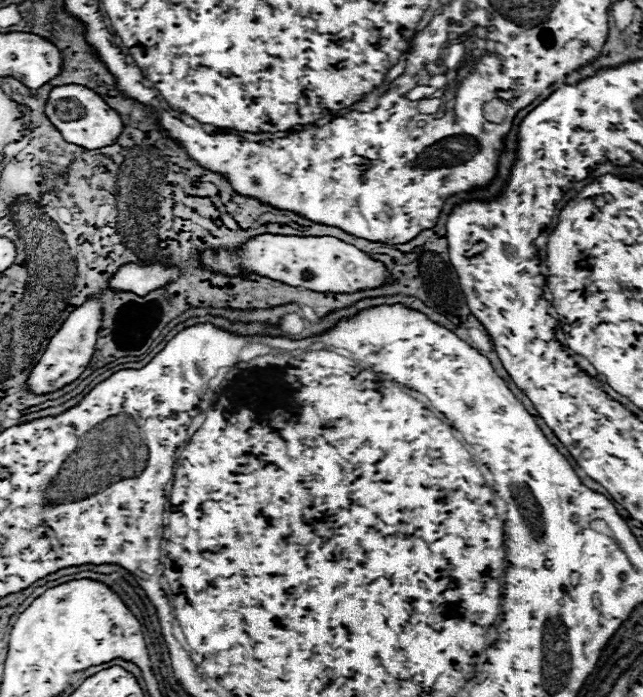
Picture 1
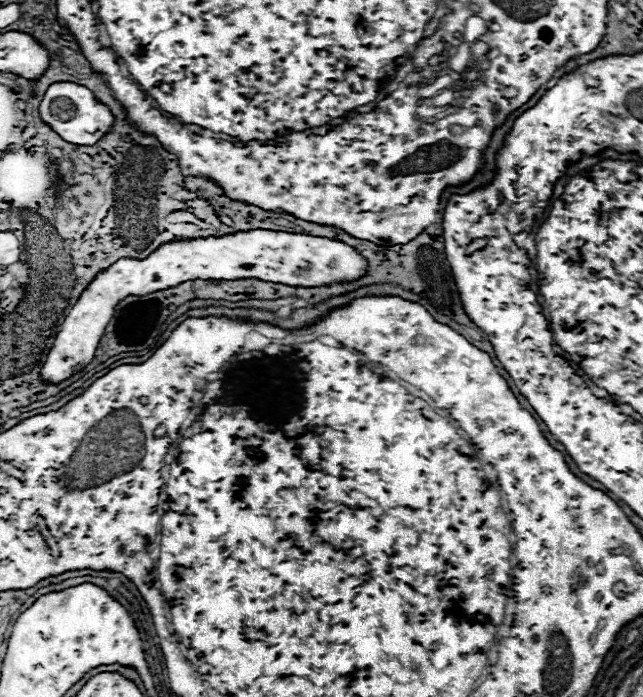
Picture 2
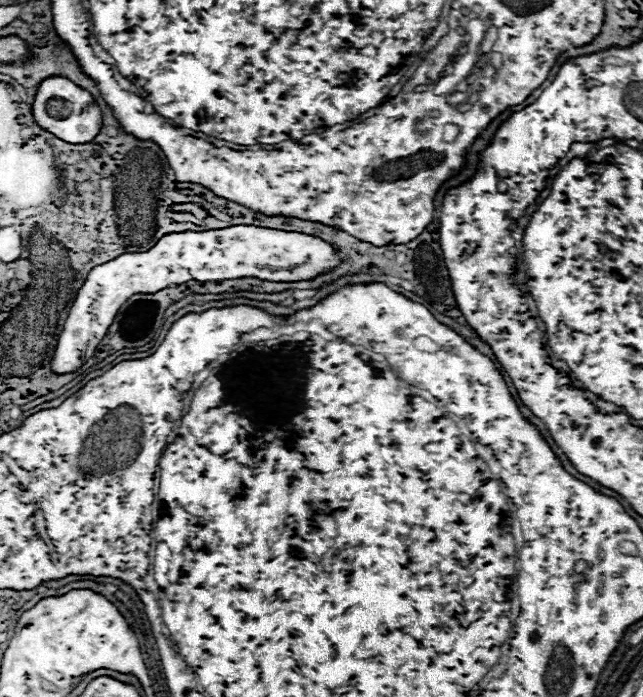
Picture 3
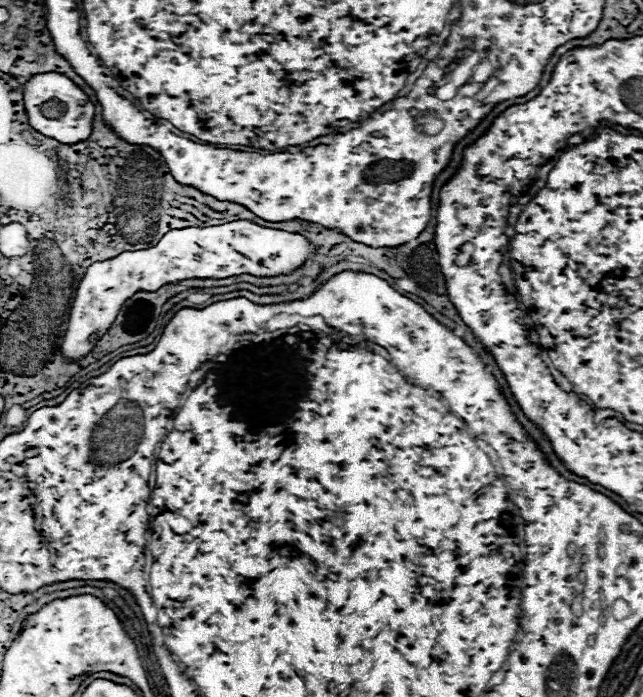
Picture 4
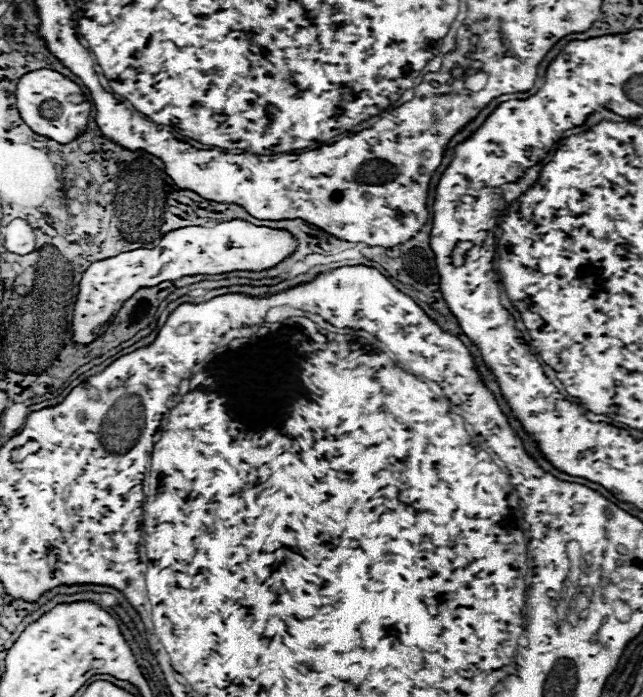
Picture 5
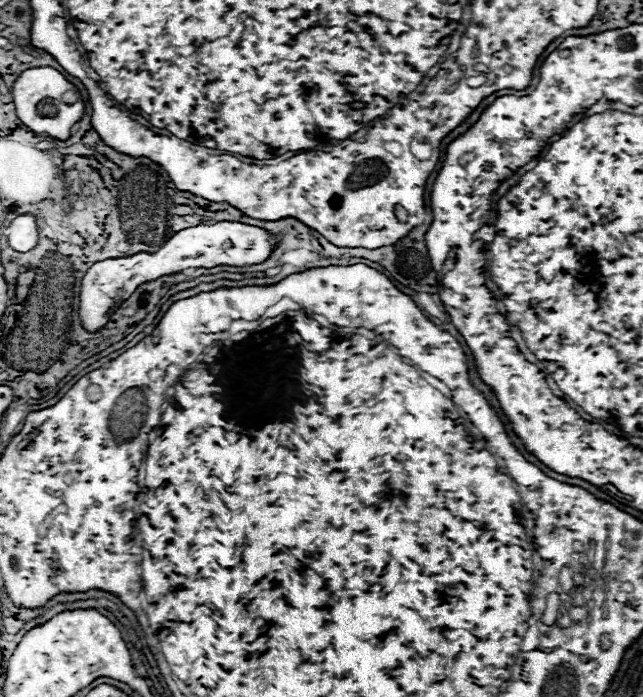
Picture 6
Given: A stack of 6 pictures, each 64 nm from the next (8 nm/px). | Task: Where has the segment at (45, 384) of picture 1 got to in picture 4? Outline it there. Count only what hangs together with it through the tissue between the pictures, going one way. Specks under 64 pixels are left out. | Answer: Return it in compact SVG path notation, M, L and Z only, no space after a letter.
M238 220L238 222L228 222L220 226L210 226L210 228L182 228L182 230L170 230L162 236L162 240L148 248L148 250L136 250L136 252L122 252L116 258L104 260L104 262L94 262L78 288L78 298L74 298L72 304L72 316L68 318L68 328L60 346L60 352L64 358L78 362L84 356L90 354L90 350L96 346L96 342L106 334L114 318L118 316L122 304L134 296L136 292L154 292L166 284L176 284L188 278L228 278L228 276L238 276L238 274L252 274L252 276L280 276L280 274L292 274L296 268L300 268L304 262L314 260L316 246L308 242L302 234L286 232L286 230L274 230L274 228L264 228L258 224L252 224L248 220Z

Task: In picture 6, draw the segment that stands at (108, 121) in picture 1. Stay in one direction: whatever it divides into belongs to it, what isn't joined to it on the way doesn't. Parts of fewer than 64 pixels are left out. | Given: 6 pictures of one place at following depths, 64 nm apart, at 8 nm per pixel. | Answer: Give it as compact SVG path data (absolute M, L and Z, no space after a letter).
M42 66L42 68L24 70L12 86L12 98L14 98L16 114L32 132L36 132L40 136L52 136L56 140L68 140L72 136L72 126L76 122L80 122L80 118L84 116L84 108L86 108L82 100L78 100L74 104L66 104L62 100L62 96L66 92L72 92L72 90L76 90L76 86L72 82L68 82L54 68Z

